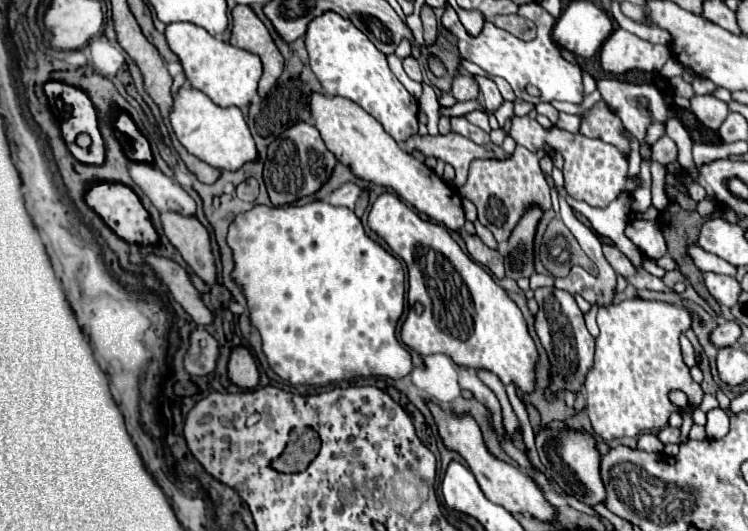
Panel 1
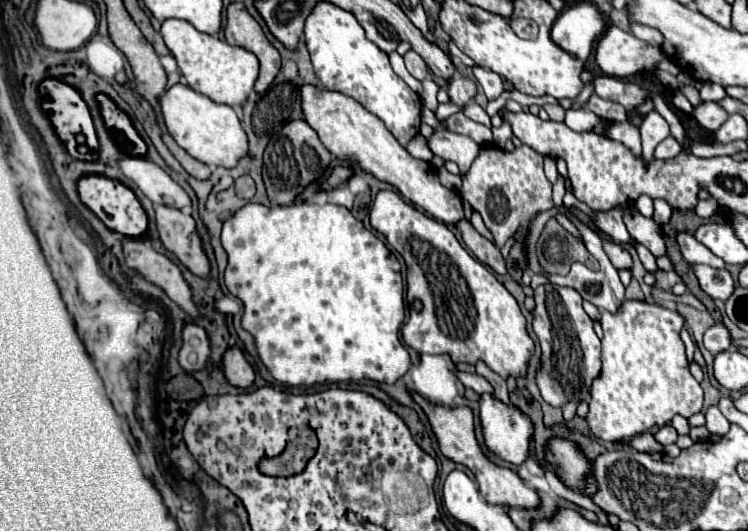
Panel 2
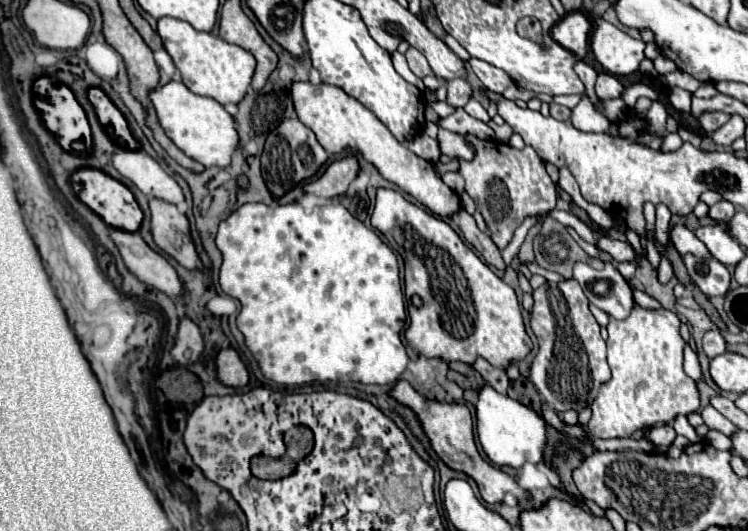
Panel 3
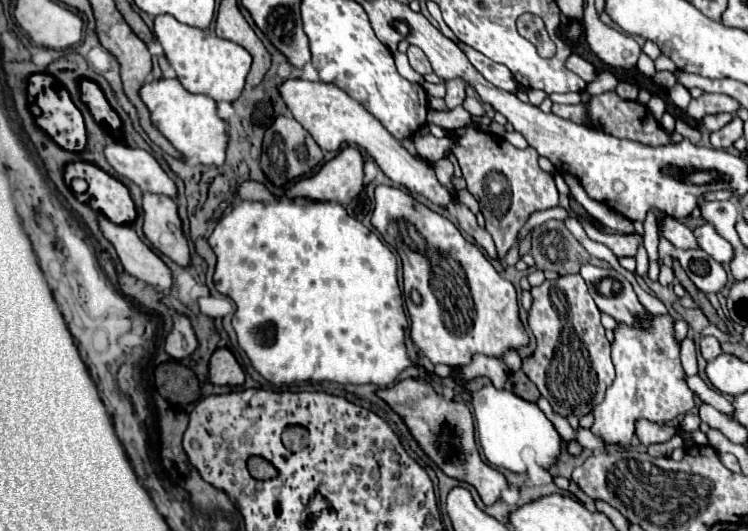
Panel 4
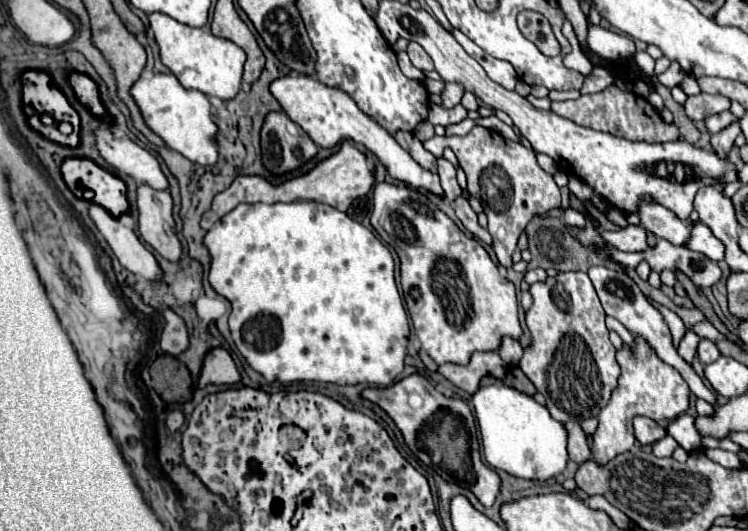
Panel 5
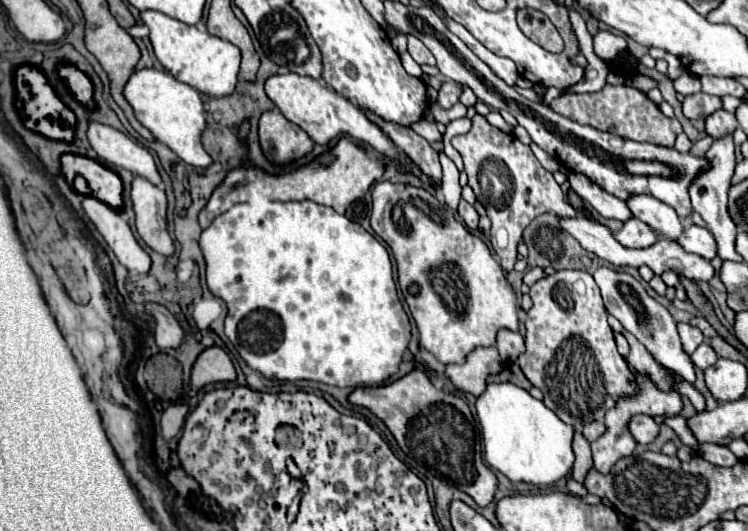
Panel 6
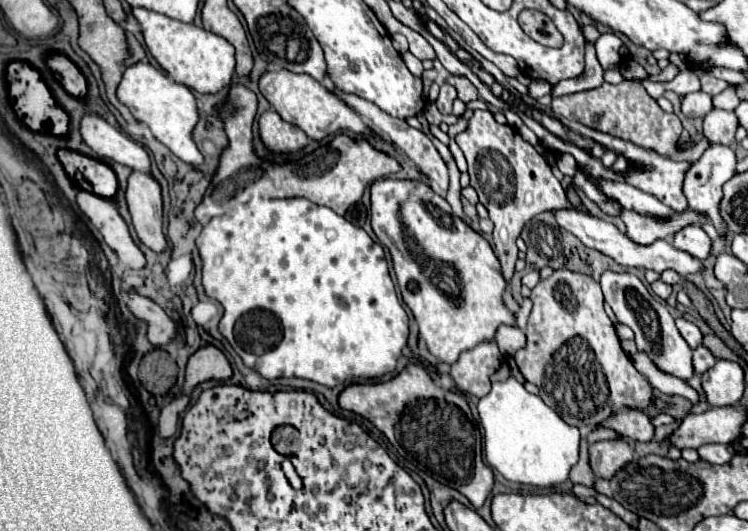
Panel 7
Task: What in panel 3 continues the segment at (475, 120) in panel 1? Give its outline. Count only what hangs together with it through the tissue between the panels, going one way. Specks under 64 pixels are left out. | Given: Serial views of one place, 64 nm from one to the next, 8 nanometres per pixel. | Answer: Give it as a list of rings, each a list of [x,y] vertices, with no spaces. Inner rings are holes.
[[[474,98],[464,106],[464,110],[472,116],[472,118],[478,118],[478,120],[482,120],[482,122],[490,122],[490,116],[488,116],[488,112],[480,106],[480,102],[476,102]]]

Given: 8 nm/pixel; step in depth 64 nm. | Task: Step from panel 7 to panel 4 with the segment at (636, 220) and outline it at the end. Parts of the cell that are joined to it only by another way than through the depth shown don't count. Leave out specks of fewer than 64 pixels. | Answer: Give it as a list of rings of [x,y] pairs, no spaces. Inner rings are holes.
[[[584,222],[584,232],[590,240],[594,242],[600,242],[604,246],[608,246],[616,258],[622,258],[622,256],[634,256],[636,250],[638,250],[638,244],[642,244],[642,236],[638,234],[632,234],[632,236],[624,236],[624,234],[608,234],[608,232],[602,232],[598,228],[592,228],[592,224]]]

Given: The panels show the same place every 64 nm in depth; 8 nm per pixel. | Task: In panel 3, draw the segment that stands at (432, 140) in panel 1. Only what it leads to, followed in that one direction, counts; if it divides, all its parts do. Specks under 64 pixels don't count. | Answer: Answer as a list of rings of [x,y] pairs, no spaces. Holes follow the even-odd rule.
[[[440,128],[436,140],[438,140],[440,152],[450,158],[458,158],[458,160],[472,160],[474,158],[474,148],[460,134],[454,134],[450,130]]]

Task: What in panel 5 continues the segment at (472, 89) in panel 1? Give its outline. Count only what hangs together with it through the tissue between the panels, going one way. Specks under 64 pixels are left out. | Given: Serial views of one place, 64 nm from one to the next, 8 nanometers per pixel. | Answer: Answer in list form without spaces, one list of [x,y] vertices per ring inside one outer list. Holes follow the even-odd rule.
[[[446,82],[446,88],[442,92],[442,106],[444,108],[454,108],[456,104],[460,104],[464,94],[464,88],[456,82]]]

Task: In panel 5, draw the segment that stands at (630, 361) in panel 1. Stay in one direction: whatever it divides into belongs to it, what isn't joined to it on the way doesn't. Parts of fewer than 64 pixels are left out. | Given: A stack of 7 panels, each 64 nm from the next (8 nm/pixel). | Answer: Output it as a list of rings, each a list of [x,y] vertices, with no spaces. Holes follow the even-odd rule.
[[[634,336],[634,346],[624,344],[620,350],[616,350],[616,362],[622,370],[618,386],[612,390],[608,404],[600,408],[598,428],[592,436],[592,454],[598,464],[606,464],[608,460],[612,460],[612,456],[634,448],[634,416],[648,416],[652,420],[674,420],[682,416],[690,406],[690,388],[680,372],[662,362],[644,338]]]

